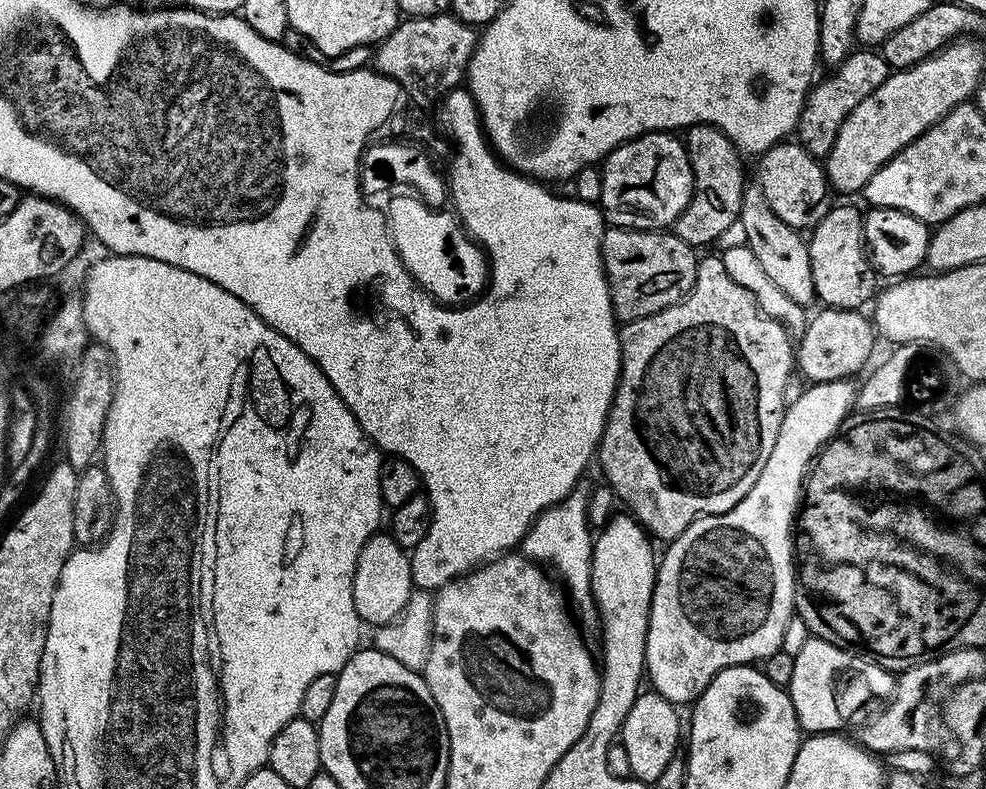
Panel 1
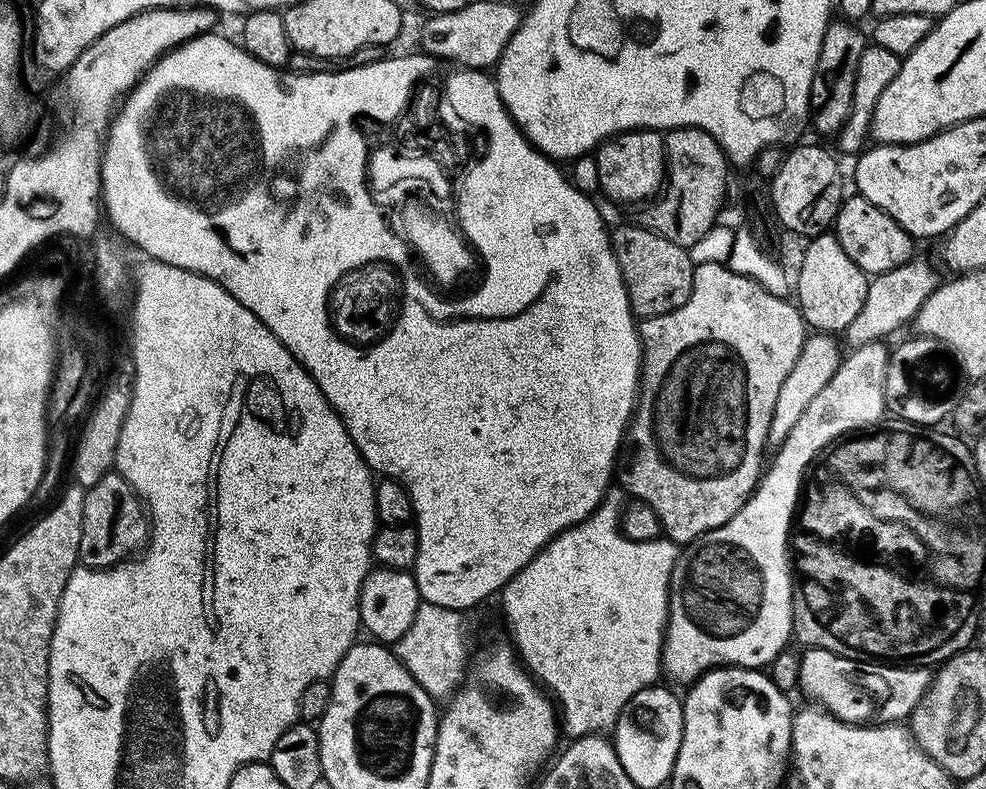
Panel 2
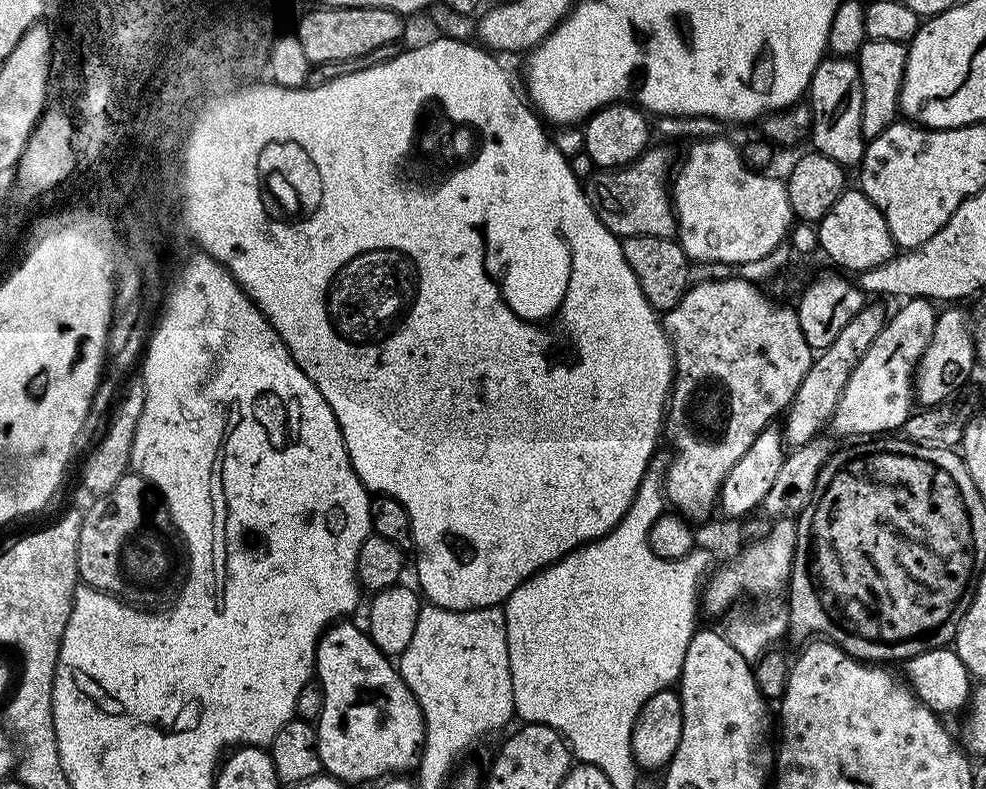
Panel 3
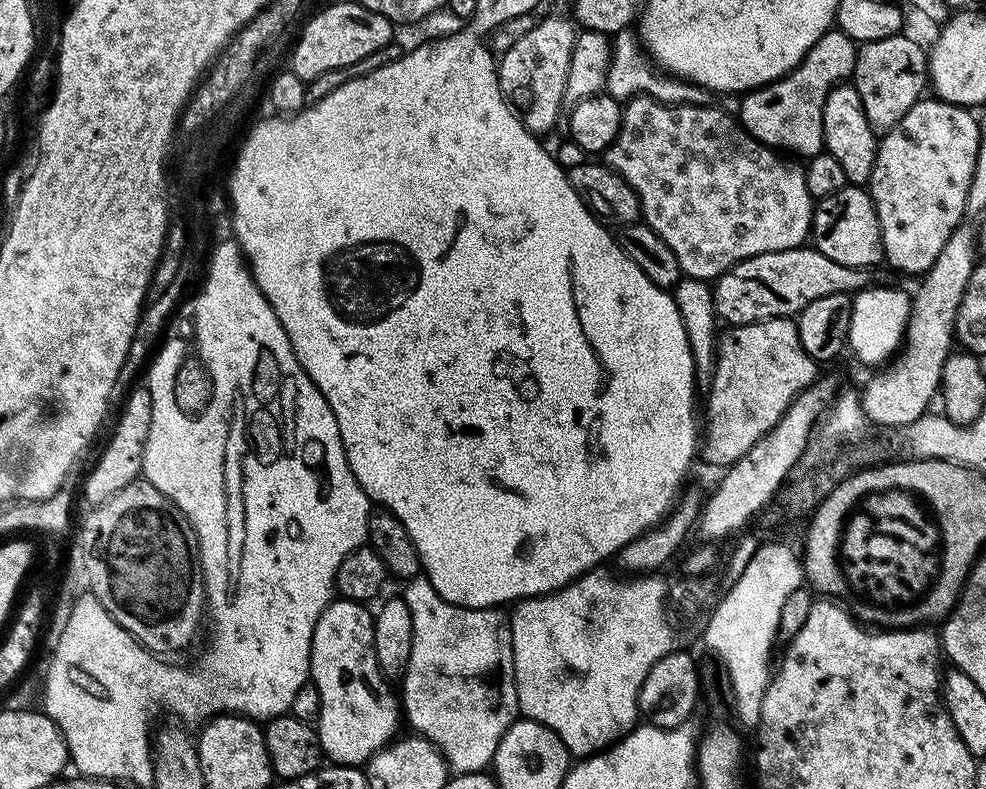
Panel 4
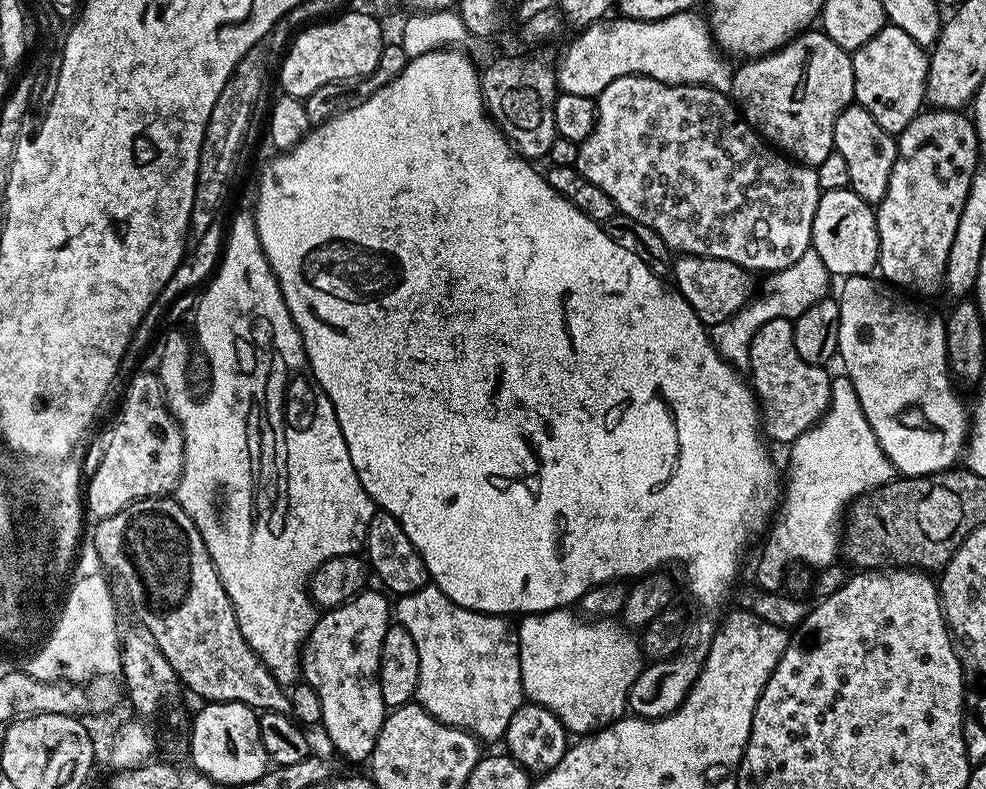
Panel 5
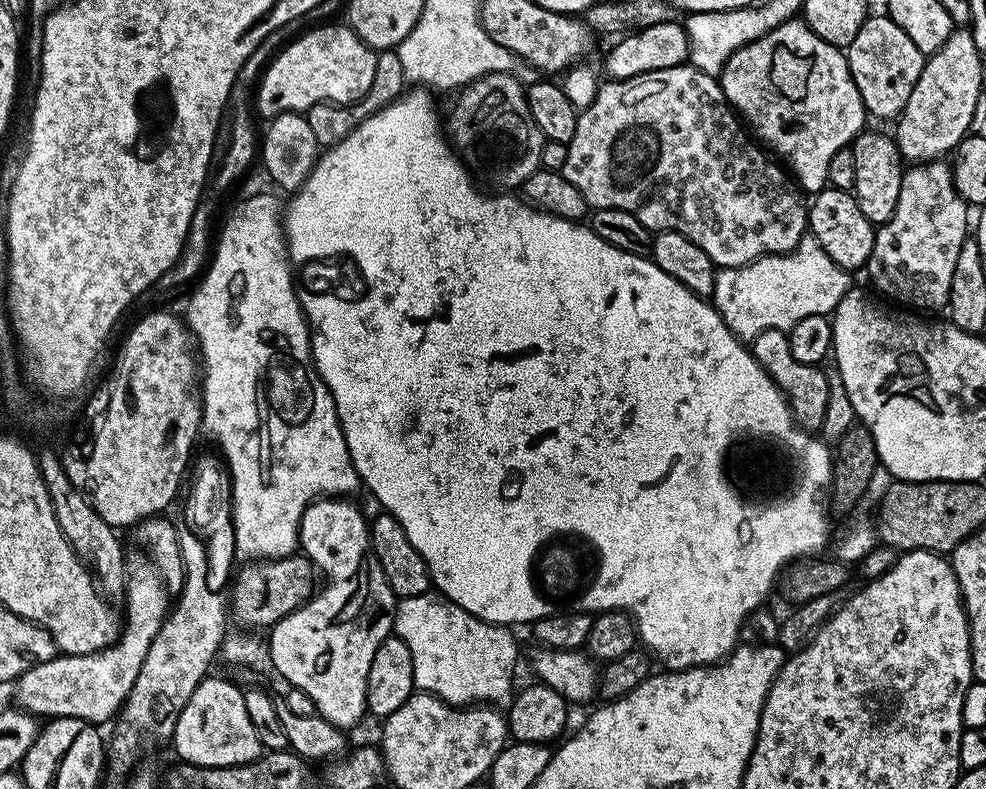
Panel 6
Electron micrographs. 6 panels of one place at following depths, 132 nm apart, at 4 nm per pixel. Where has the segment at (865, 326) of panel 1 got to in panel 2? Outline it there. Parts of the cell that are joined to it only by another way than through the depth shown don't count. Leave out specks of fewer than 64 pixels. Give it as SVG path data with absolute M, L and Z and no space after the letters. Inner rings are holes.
M816 332L805 339L802 354L798 354L798 362L794 362L790 374L786 374L781 388L778 389L778 398L774 402L774 414L770 414L767 443L769 449L780 448L782 442L790 438L790 430L794 430L798 418L806 414L806 406L810 406L810 402L814 402L814 398L818 398L822 390L826 390L830 378L834 378L834 374L840 368L842 359L840 348L842 349L841 341L835 335L826 332Z

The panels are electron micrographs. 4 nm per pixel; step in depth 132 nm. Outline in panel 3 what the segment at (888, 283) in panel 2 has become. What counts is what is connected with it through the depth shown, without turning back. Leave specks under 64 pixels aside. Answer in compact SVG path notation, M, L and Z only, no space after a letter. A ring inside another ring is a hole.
M865 303L864 308L858 310L858 314L850 318L850 322L846 322L846 327L838 333L838 338L834 338L830 346L819 349L813 355L810 370L806 370L806 378L802 378L802 386L798 386L794 398L782 416L784 442L789 449L817 439L821 435L820 430L829 425L846 390L846 382L850 382L850 374L854 374L854 366L862 362L866 350L874 346L874 338L878 338L878 334L884 328L886 312L876 304L879 303Z

